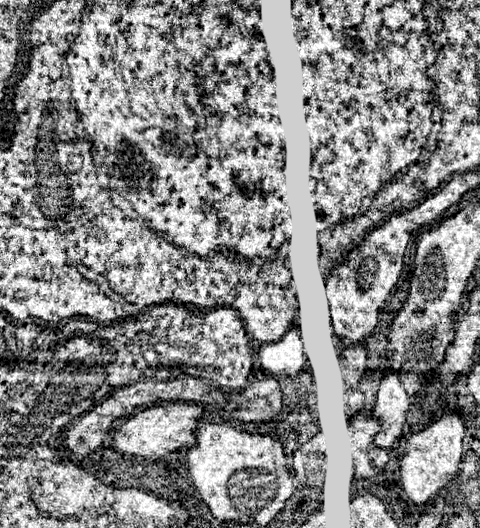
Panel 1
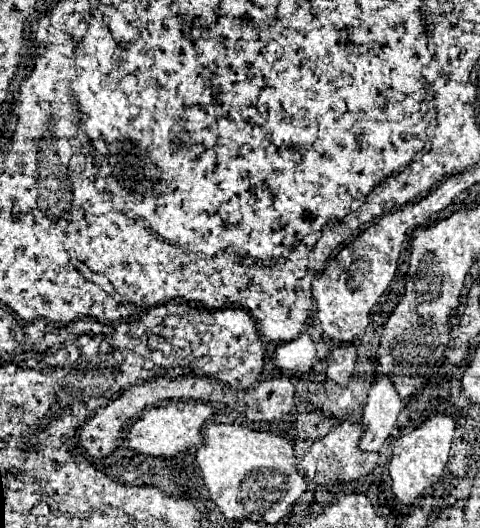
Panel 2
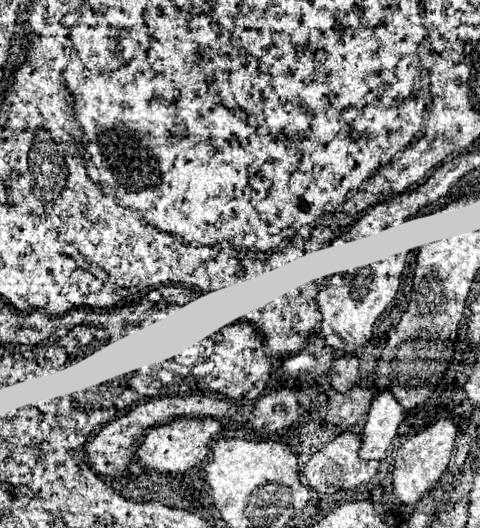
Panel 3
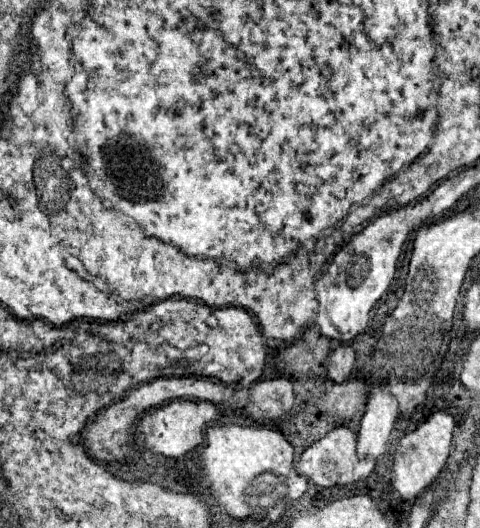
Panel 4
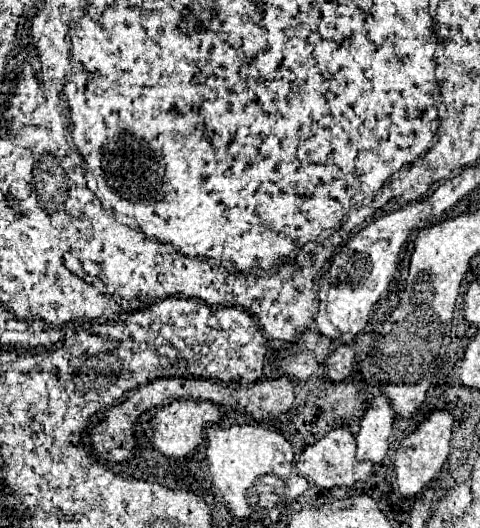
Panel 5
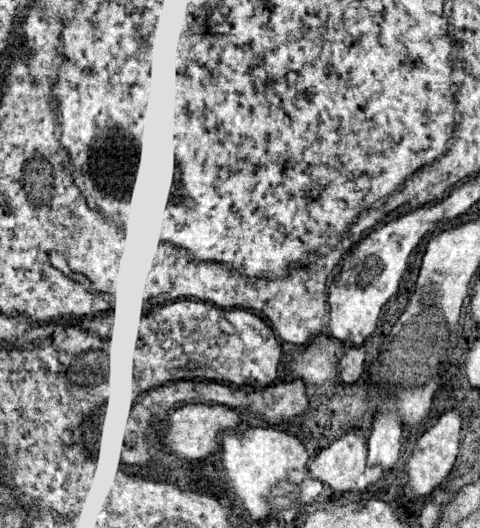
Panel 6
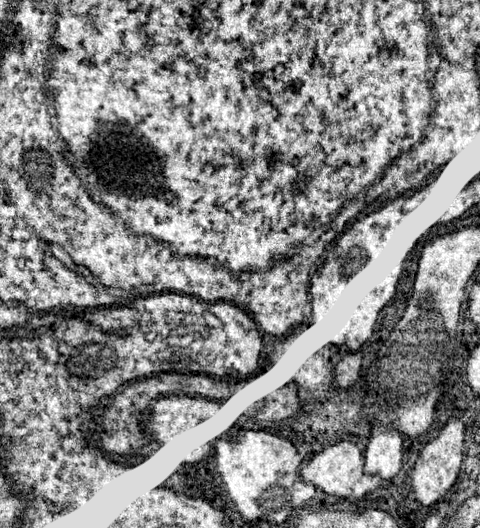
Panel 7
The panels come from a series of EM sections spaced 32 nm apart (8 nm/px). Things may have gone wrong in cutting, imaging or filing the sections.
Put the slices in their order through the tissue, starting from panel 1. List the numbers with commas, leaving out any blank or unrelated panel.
1, 2, 3, 4, 5, 6, 7

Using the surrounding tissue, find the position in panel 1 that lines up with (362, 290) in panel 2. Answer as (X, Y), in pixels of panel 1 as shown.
(370, 290)

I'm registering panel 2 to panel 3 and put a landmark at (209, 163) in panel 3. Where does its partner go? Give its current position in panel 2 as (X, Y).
(212, 172)

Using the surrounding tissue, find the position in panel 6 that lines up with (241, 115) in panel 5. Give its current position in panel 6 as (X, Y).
(250, 117)

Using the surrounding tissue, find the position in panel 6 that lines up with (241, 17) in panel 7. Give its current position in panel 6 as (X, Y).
(253, 23)

